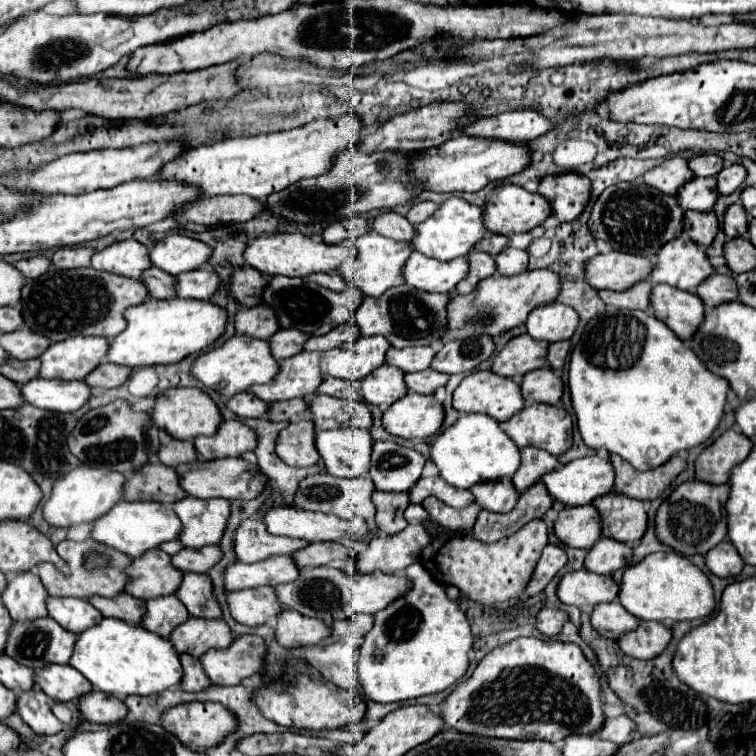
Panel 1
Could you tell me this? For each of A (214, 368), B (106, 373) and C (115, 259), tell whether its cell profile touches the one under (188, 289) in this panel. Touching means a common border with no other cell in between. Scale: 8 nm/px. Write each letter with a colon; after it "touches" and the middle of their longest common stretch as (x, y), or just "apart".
A: apart
B: apart
C: apart

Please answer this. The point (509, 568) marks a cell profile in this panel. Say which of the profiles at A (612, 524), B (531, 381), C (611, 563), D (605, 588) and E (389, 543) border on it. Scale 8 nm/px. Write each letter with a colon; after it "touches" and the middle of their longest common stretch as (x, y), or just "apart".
A: apart
B: apart
C: apart
D: apart
E: touches (428, 545)

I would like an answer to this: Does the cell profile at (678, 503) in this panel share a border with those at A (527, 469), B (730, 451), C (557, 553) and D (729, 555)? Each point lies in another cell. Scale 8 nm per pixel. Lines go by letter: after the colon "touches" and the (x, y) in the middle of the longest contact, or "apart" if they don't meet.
A: apart
B: touches (711, 483)
C: apart
D: touches (716, 545)

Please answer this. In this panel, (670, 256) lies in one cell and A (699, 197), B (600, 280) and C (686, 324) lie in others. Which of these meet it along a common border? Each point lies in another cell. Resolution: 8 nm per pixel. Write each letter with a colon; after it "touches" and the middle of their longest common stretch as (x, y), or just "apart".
A: apart
B: touches (653, 269)
C: touches (675, 287)

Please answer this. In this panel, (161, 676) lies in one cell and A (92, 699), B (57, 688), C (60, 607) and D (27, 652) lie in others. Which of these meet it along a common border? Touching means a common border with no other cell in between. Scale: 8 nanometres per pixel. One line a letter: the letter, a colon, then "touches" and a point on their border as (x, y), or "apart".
A: touches (108, 693)
B: touches (82, 675)
C: touches (91, 626)
D: touches (73, 650)

